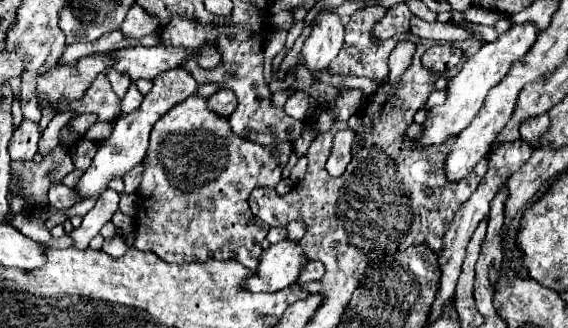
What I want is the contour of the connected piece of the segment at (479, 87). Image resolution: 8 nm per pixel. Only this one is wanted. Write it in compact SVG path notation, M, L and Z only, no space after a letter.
M532 23L528 25L514 25L508 33L500 35L494 43L484 43L480 47L480 51L476 55L472 55L462 71L456 75L456 77L450 77L448 79L448 85L446 85L446 101L444 105L436 105L428 111L428 119L424 121L424 131L418 139L414 139L412 147L432 147L432 145L442 145L446 143L450 137L456 137L464 127L470 125L470 121L474 119L474 115L478 113L486 93L498 85L502 81L502 77L508 73L508 69L512 67L514 61L518 61L520 57L524 57L528 53L528 49L534 45L538 37L538 31Z

